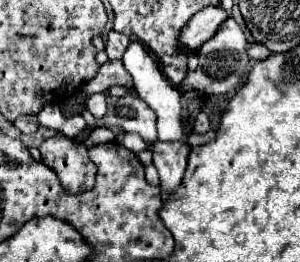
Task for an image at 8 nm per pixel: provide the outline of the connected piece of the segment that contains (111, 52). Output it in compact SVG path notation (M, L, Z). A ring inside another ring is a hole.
M109 31L109 37L107 37L107 43L105 43L105 51L107 51L107 57L113 61L113 59L121 59L127 45L131 43L131 39L123 33L117 33L117 31Z

